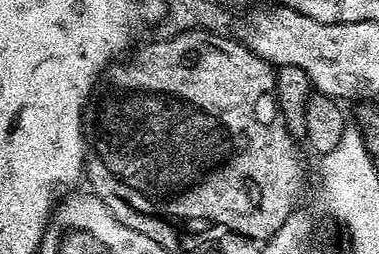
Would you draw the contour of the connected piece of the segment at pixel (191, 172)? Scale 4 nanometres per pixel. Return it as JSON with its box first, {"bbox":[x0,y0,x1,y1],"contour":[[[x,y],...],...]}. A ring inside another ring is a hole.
{"bbox":[83,30,303,238],"contour":[[[200,30],[158,39],[144,48],[136,47],[126,58],[119,58],[108,64],[83,110],[85,140],[90,151],[92,148],[99,159],[95,164],[99,171],[98,183],[150,216],[161,216],[172,222],[204,220],[207,224],[220,224],[221,227],[236,232],[234,235],[239,238],[246,238],[248,235],[265,236],[269,232],[277,234],[277,230],[281,230],[281,226],[292,219],[294,212],[291,211],[299,200],[303,160],[299,157],[300,145],[287,133],[286,123],[280,112],[280,99],[276,93],[276,69],[238,39],[229,40],[231,38],[225,34]],[[227,132],[235,132],[235,144],[227,144]]]}

